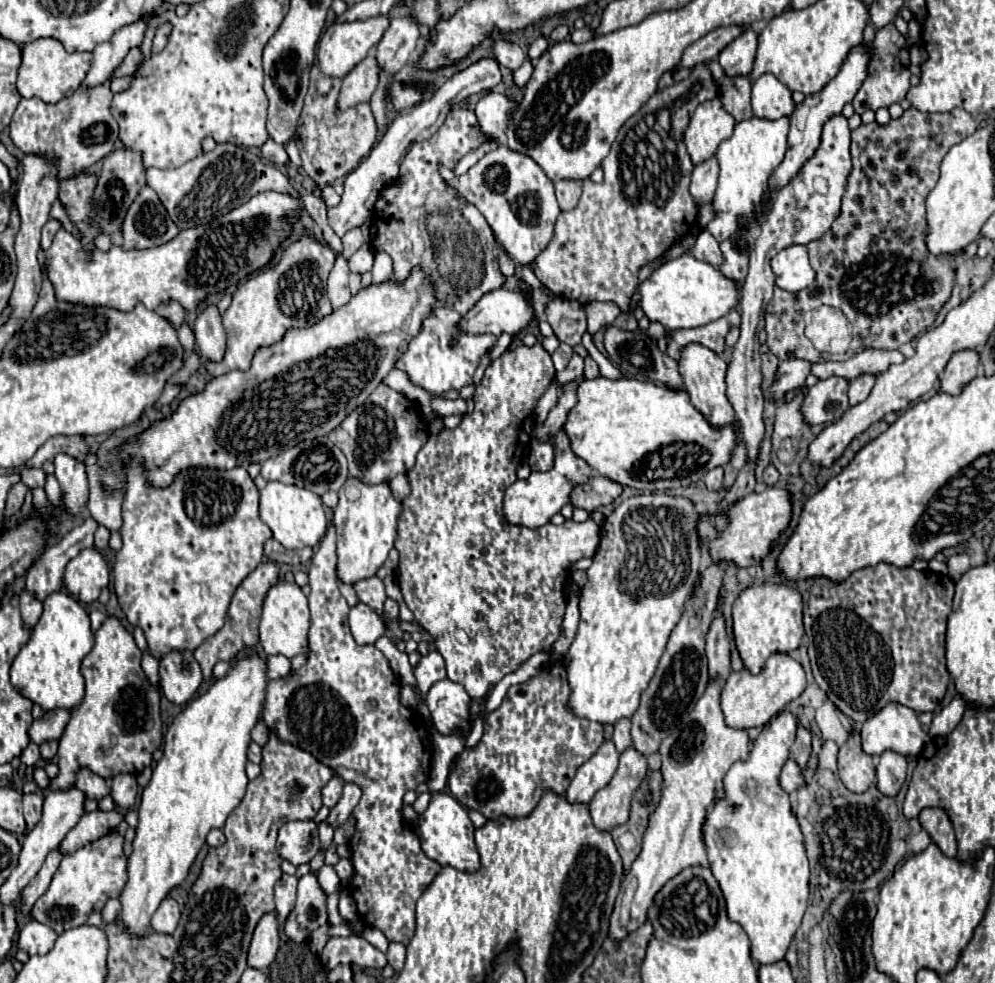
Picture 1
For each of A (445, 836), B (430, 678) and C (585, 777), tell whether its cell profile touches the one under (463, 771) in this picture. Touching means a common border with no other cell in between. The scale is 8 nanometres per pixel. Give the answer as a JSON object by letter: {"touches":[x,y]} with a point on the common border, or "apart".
{"A":{"touches":[456,799]},"B":"apart","C":{"touches":[581,765]}}

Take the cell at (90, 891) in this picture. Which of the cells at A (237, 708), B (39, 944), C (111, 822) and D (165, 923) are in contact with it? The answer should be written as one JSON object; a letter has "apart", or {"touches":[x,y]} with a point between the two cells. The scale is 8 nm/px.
{"A":{"touches":[127,878]},"B":{"touches":[45,924]},"C":{"touches":[89,843]},"D":"apart"}

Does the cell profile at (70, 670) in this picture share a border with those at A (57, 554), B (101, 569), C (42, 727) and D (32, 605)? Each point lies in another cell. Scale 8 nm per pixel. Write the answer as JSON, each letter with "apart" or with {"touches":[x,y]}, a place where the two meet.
{"A":{"touches":[51,594]},"B":{"touches":[75,598]},"C":{"touches":[59,708]},"D":{"touches":[40,615]}}

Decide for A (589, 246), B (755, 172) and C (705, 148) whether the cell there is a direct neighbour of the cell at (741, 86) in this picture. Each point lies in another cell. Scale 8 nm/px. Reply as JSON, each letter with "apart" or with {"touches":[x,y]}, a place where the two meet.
{"A":{"touches":[717,88]},"B":{"touches":[744,119]},"C":{"touches":[727,109]}}

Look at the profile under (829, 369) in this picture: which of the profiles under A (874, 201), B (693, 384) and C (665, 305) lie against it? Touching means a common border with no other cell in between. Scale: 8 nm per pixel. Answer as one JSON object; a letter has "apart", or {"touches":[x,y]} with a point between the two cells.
{"A":{"touches":[877,348]},"B":"apart","C":"apart"}

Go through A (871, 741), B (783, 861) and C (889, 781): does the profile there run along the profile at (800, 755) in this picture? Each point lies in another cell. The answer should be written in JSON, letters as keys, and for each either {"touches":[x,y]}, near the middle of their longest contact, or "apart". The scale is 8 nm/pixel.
{"A":"apart","B":{"touches":[793,741]},"C":"apart"}

